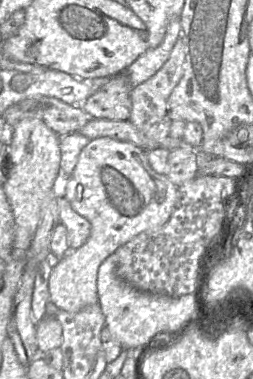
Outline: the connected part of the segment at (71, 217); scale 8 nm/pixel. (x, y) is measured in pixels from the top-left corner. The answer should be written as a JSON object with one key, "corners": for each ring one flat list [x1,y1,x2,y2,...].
{"corners":[[57,195,59,221,67,230,70,250,80,248,89,238,91,225,88,220,76,213,65,197]]}

